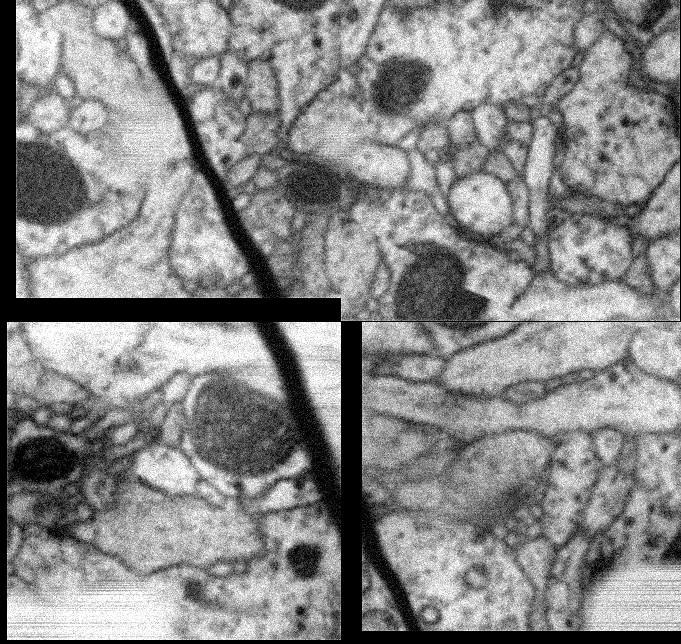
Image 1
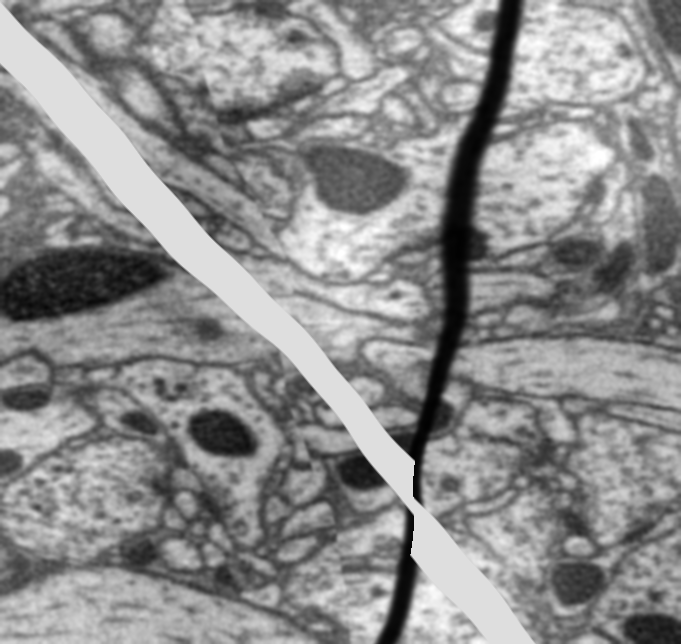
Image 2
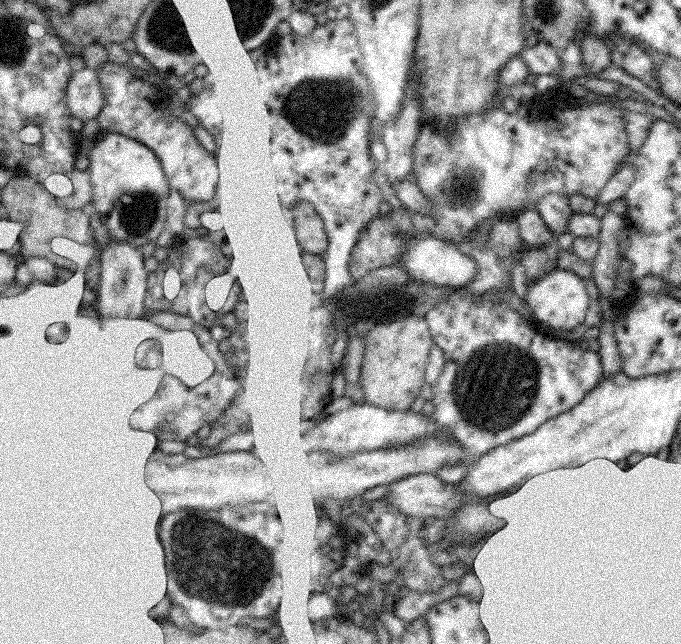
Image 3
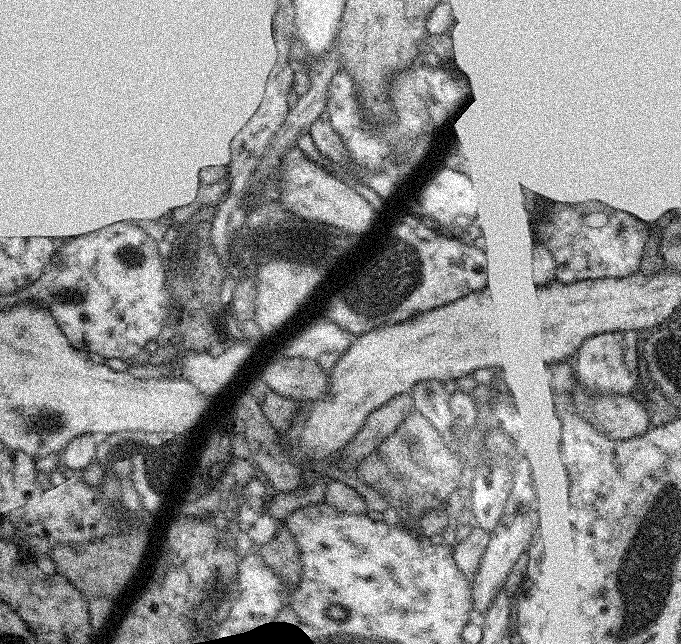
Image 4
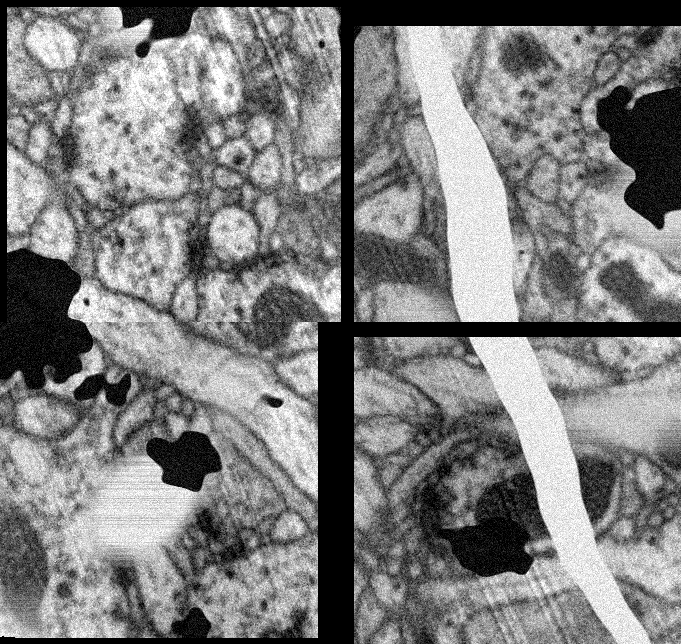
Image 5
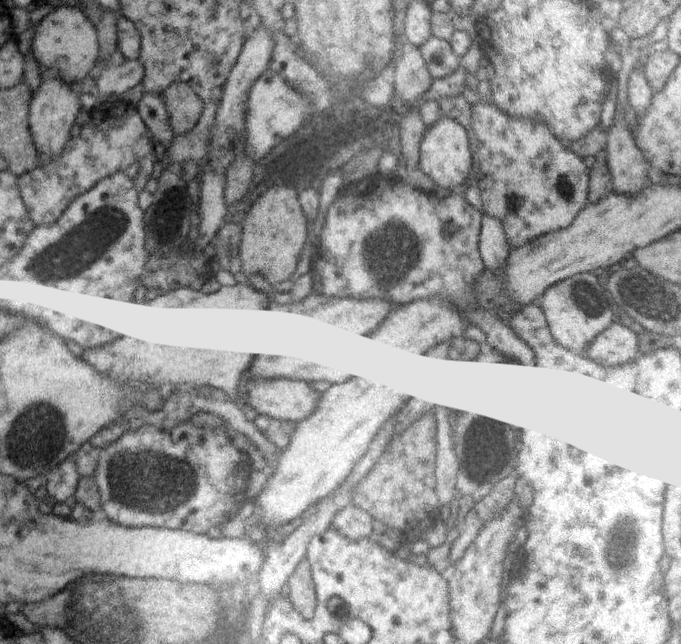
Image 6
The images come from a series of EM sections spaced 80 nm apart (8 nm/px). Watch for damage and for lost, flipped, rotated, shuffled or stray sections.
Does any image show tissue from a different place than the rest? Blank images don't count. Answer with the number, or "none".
2

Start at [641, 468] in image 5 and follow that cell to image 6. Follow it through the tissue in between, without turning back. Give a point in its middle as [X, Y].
[62, 482]

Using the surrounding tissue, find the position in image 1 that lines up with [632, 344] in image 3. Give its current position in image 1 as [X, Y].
[559, 252]

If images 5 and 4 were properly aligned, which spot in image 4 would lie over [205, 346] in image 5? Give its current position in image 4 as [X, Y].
[430, 322]

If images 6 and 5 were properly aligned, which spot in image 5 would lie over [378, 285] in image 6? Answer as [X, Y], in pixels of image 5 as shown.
[273, 337]

